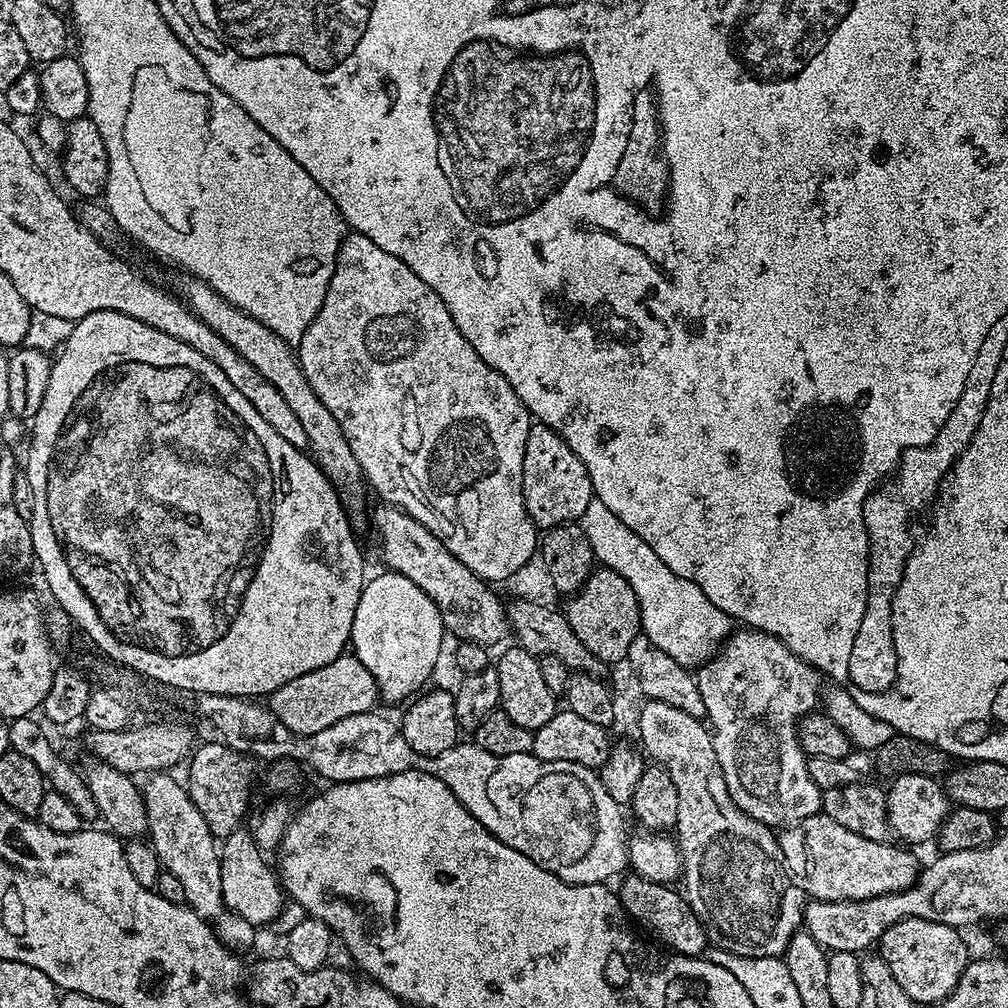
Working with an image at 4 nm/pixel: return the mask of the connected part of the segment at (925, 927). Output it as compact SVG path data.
M922 918L900 920L878 942L878 955L890 966L890 974L898 978L898 986L906 990L913 1005L939 1005L958 986L962 970L966 970L970 959L968 948L957 929L942 926L942 922L930 922Z

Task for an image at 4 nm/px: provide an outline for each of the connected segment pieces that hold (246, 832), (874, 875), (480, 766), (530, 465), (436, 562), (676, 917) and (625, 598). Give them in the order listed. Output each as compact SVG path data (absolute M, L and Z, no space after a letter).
M241 826L234 834L226 836L219 847L220 855L220 878L222 880L222 896L227 908L245 919L248 923L255 926L262 926L262 924L273 923L280 909L284 905L284 891L280 887L279 875L266 865L265 855L260 851L256 844L255 838L251 829L246 826Z
M823 814L811 816L802 822L783 829L778 840L782 863L789 876L804 892L805 897L814 900L861 900L874 898L891 892L901 892L916 883L918 864L916 856L907 847L895 848L892 842L874 842L870 838L862 838L862 834L854 834L854 830L846 830L846 826L838 826L834 818Z
M468 740L430 756L425 772L445 782L451 793L466 806L467 812L473 814L500 842L518 850L560 881L572 885L609 883L610 878L619 877L629 865L630 834L626 832L623 807L614 802L602 786L599 773L591 768L568 762L546 762L526 752L494 755Z
M539 422L533 423L526 438L526 458L522 462L522 486L526 510L537 529L557 528L559 524L579 521L580 515L594 498L592 483L586 466L566 446L566 442L554 430Z
M377 503L372 512L372 524L380 539L380 556L385 569L402 574L438 606L438 614L444 623L445 633L456 635L457 641L468 641L483 646L496 644L509 635L508 613L505 605L500 605L498 597L492 593L493 585L483 580L470 566L462 566L446 546L422 522L418 522L401 508L393 504Z
M635 874L625 875L620 882L620 904L627 912L629 921L635 922L641 929L644 927L646 931L653 932L668 950L681 956L699 957L704 949L709 947L710 941L704 923L698 918L698 914L694 914L683 895L677 889L675 892L675 887L650 882L650 878L642 878Z
M603 566L593 567L584 585L571 593L568 608L563 609L564 616L570 622L570 630L582 641L582 646L600 660L601 665L627 661L630 642L641 635L640 607L630 582L622 574Z

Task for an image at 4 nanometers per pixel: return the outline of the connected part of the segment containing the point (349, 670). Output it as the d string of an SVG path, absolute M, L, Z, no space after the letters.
M345 654L334 658L326 666L318 666L318 670L310 670L310 674L302 674L302 678L294 678L294 682L286 682L278 690L267 697L267 708L273 712L290 732L300 736L318 734L320 730L347 718L352 714L373 711L378 704L376 683L358 662L355 654Z

